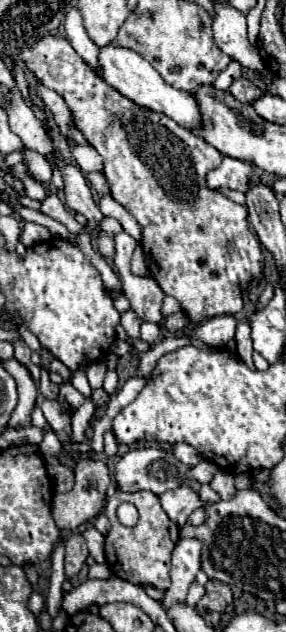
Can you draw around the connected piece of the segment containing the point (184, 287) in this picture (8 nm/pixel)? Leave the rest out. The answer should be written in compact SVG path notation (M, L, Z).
M46 36L34 46L22 48L18 58L46 88L56 90L66 100L76 128L104 158L104 176L112 198L120 202L142 226L140 244L146 254L150 276L168 296L174 296L182 304L190 324L196 326L212 316L240 312L244 306L242 288L250 284L258 286L263 278L262 250L258 236L248 226L246 206L232 202L222 192L204 184L204 176L220 164L222 154L192 130L180 128L168 116L140 108L124 98L82 62L66 38Z

